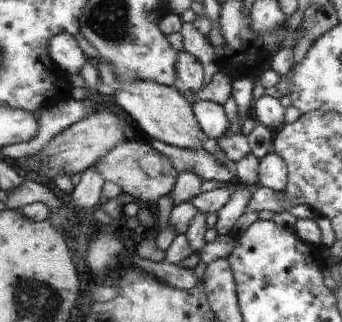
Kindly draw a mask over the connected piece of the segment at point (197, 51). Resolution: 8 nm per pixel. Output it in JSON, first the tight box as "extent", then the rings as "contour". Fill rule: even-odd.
{"extent":[180,22,218,89],"contour":[[[183,22],[180,32],[183,36],[183,45],[186,52],[193,54],[202,63],[204,71],[202,89],[204,89],[209,85],[214,74],[218,72],[215,50],[212,44],[206,43],[205,36],[200,34],[193,22]]]}

